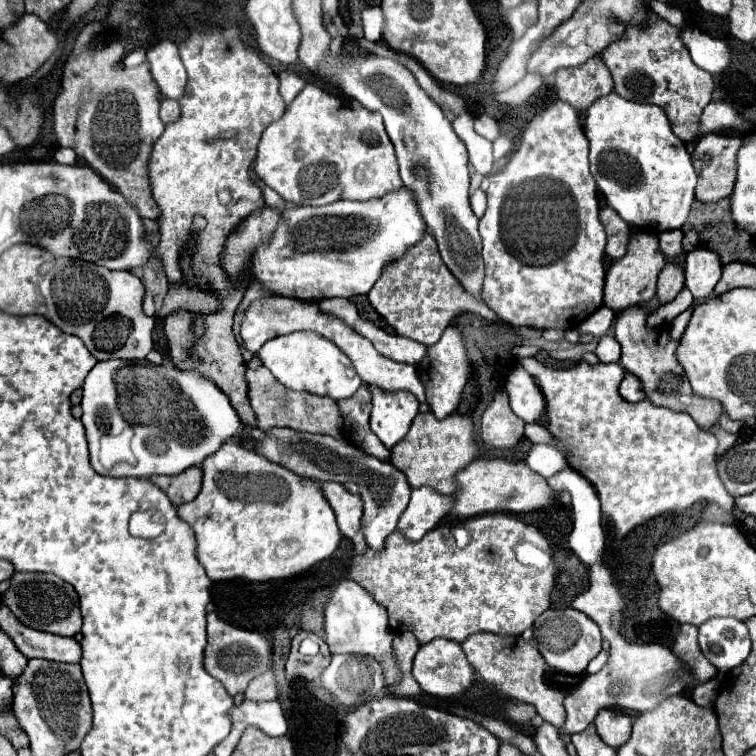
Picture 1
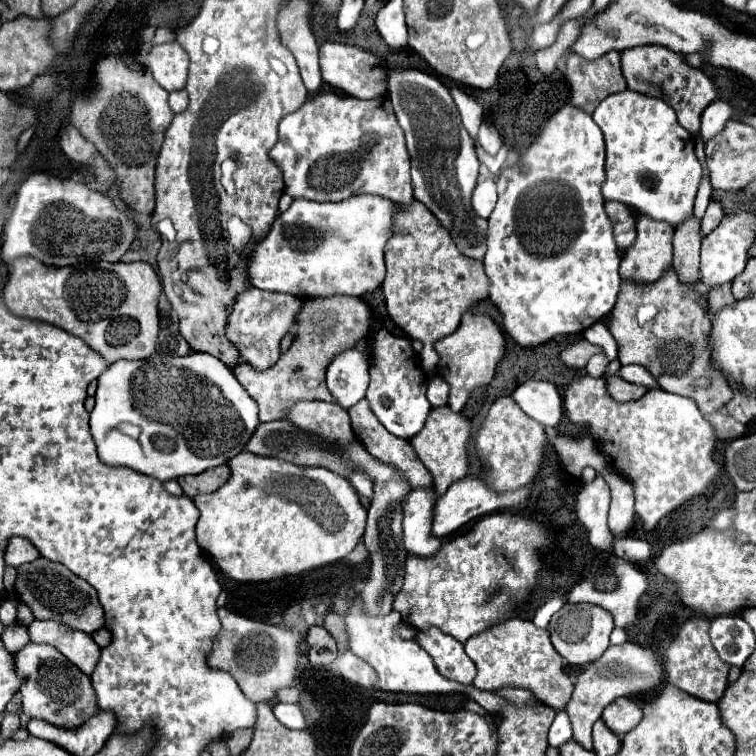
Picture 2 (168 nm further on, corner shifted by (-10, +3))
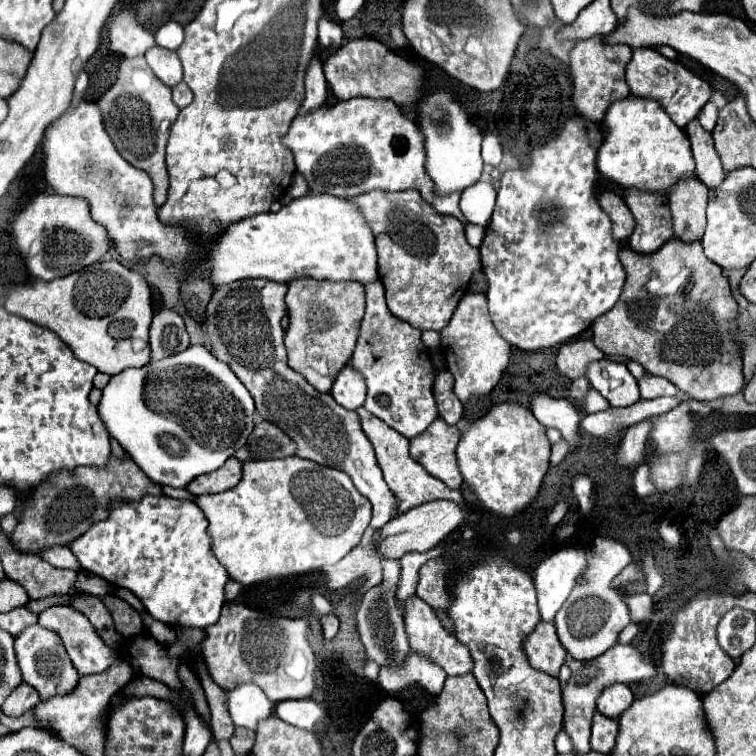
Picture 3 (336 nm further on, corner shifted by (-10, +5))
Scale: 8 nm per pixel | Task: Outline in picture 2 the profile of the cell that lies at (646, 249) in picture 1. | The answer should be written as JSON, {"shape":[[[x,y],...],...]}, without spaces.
{"shape":[[[637,215],[637,239],[621,259],[621,279],[635,283],[653,283],[665,269],[671,267],[673,225],[665,221],[651,221],[651,217]]]}

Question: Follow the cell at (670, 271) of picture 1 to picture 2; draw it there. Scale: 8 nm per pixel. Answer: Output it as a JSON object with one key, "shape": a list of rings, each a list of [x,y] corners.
{"shape":[[[691,215],[683,225],[675,227],[673,237],[673,269],[683,283],[697,283],[699,279],[699,245],[701,221]]]}

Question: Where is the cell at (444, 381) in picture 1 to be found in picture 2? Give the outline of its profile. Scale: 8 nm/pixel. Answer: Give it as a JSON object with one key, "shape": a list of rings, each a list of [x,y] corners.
{"shape":[[[467,311],[461,317],[461,323],[455,329],[455,333],[451,333],[449,337],[439,339],[435,343],[435,351],[441,357],[441,361],[437,365],[437,375],[441,375],[451,385],[449,407],[451,407],[451,411],[459,413],[465,407],[467,397],[475,387],[485,387],[491,383],[497,363],[505,355],[505,337],[503,337],[499,325],[487,313]]]}

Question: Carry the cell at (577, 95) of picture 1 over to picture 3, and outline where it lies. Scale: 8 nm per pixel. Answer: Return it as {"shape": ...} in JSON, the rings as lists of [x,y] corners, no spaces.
{"shape":[[[591,37],[575,43],[571,49],[571,77],[573,77],[573,101],[579,115],[587,119],[595,119],[595,123],[603,121],[607,107],[629,95],[629,87],[625,83],[625,65],[631,59],[631,47],[627,45],[603,45],[601,37]]]}

